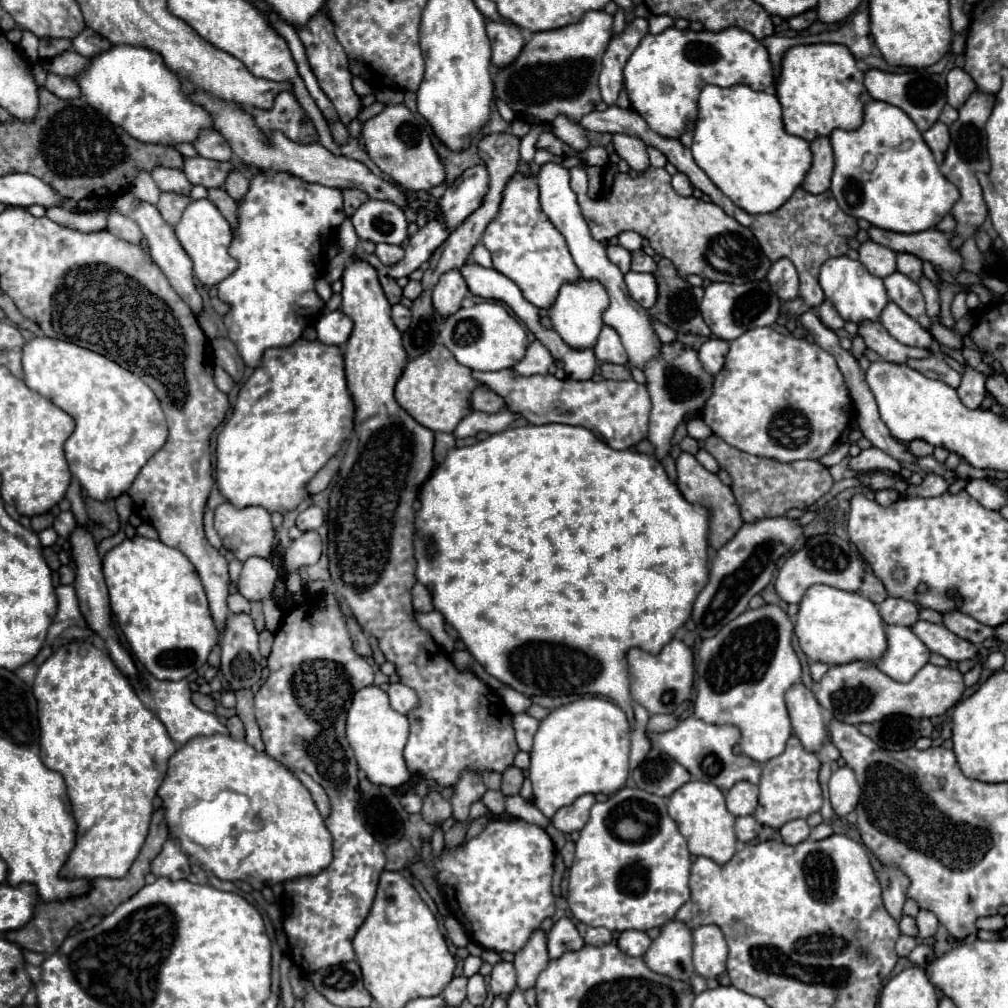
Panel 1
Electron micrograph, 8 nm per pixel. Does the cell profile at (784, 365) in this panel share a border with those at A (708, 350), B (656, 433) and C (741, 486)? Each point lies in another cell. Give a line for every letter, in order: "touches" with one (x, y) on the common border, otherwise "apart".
A: touches (724, 360)
B: touches (709, 397)
C: touches (761, 456)

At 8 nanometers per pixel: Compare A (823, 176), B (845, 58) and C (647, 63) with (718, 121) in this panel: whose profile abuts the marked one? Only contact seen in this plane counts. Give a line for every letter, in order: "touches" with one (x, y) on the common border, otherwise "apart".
A: touches (810, 163)
B: touches (783, 121)
C: touches (723, 87)

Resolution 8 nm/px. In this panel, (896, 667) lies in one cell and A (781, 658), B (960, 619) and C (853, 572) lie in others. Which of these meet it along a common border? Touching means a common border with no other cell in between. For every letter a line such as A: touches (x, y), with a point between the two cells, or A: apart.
A: apart
B: apart
C: apart

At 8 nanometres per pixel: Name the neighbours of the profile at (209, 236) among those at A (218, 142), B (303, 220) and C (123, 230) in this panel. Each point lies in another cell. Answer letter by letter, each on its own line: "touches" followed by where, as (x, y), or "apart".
A: apart
B: touches (232, 257)
C: apart

